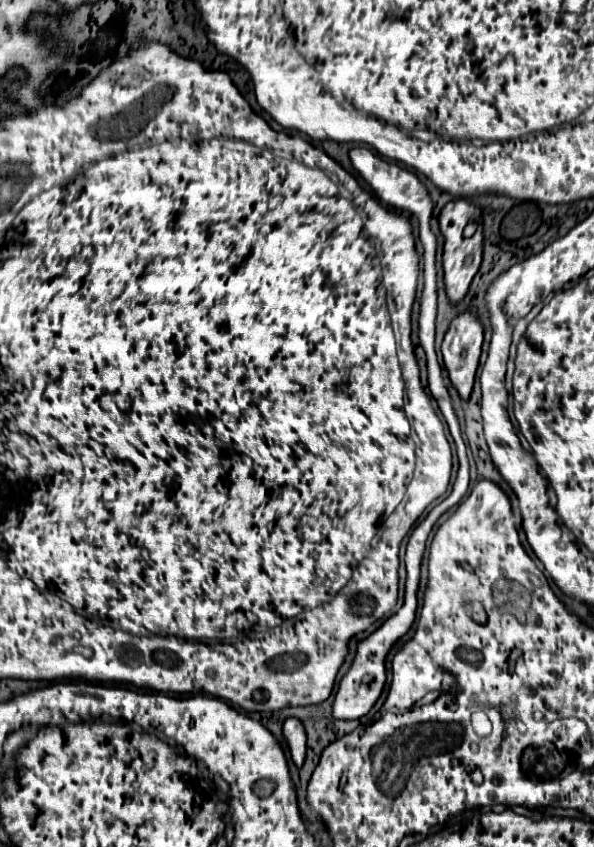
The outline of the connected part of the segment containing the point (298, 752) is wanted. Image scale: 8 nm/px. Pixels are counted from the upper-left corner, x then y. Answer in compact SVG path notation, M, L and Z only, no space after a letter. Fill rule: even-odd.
M294 716L288 718L284 722L284 736L288 740L292 760L300 768L304 764L304 758L306 758L306 730L304 730L304 724Z

